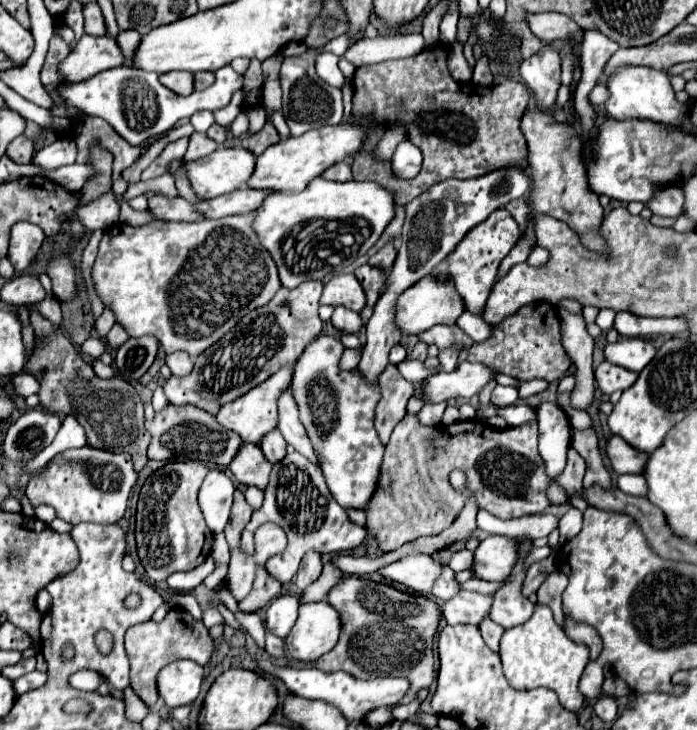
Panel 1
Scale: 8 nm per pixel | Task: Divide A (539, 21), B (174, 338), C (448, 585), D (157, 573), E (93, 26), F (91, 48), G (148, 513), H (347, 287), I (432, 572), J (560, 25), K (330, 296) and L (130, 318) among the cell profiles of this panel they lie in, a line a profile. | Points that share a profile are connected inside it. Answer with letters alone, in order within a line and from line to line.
A J
B L
C
D G
E
F
H K
I

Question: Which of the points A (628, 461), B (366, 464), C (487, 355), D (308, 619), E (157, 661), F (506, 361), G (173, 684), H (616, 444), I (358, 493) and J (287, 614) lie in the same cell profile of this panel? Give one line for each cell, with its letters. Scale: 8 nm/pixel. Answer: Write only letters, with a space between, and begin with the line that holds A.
A H
B I
C F
D
E
G
J

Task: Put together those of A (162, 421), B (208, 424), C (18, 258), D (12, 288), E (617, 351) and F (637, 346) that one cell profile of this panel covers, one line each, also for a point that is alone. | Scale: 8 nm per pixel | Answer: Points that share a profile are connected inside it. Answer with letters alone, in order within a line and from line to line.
A B
C
D
E F

